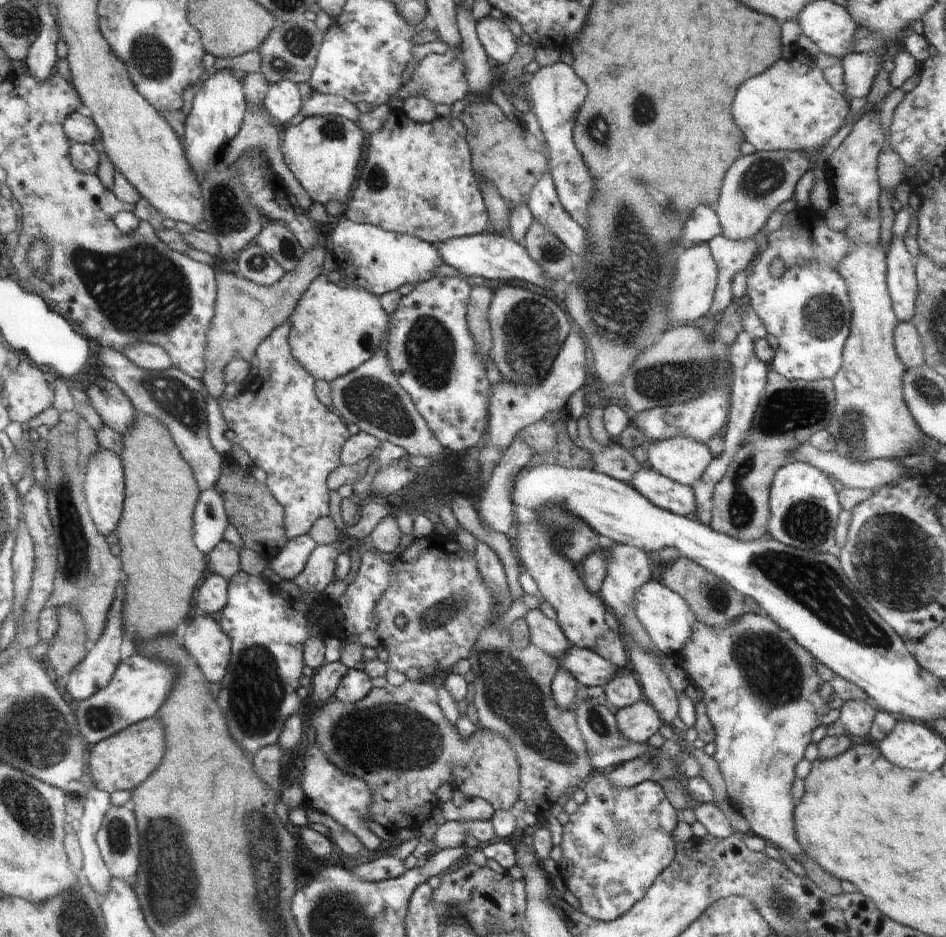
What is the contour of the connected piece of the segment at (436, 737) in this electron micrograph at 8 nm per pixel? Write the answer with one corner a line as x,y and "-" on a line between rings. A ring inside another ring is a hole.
409,680
401,686
388,683
383,688
372,686
363,699
353,703
331,699
306,721
316,728
317,745
327,754
330,762
340,766
340,770
346,774
356,774
374,788
376,802
372,804
369,814
373,826
380,826
386,831
419,831
422,824
432,817
433,810
440,805
434,790
438,790
438,786
445,782
453,789
460,789
468,798
484,798
496,811
510,811
521,799
522,779
514,747
501,734
482,728
469,738
462,739
458,729
449,721
446,722
436,700
438,694
432,683

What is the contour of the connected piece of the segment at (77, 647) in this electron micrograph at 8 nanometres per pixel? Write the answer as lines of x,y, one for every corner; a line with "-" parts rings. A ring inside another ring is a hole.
57,607
59,627
46,660
51,670
62,676
80,665
90,652
83,618
68,607

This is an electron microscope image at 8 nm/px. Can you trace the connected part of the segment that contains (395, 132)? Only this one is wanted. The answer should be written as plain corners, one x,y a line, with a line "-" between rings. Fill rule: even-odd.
398,107
392,108
389,114
384,124
369,136
360,186
356,186
352,202
344,206
344,216
355,223
370,223
387,231
414,235
433,245
483,233
489,224
489,214
471,167
471,152
462,121
448,115
417,123

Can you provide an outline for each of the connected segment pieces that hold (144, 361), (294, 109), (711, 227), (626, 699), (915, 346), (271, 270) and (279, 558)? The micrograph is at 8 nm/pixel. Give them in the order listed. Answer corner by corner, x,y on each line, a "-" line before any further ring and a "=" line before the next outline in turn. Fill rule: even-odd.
140,341
121,351
128,360
149,371
158,372
173,366
169,354
157,344
=
289,80
271,83
266,100
263,102
264,108
272,118
282,125
290,122
298,114
300,104
302,104
302,98
298,94
298,88
=
708,205
698,206
692,212
692,216
686,222
686,226
684,226
682,244
686,242
684,246
690,246
694,243
708,242
711,238
722,234
723,230
721,229
721,224
715,210
711,209
=
624,667
619,673
616,673
604,685
604,688
609,705
618,709
630,706
644,698
636,674
628,667
=
913,318
898,321
895,326
895,349
906,370
925,362
923,344
=
250,244
237,258
237,273
260,286
276,284
285,270
259,245
=
309,534
290,539
266,568
281,581
292,581
306,568
308,557
316,545
317,542

